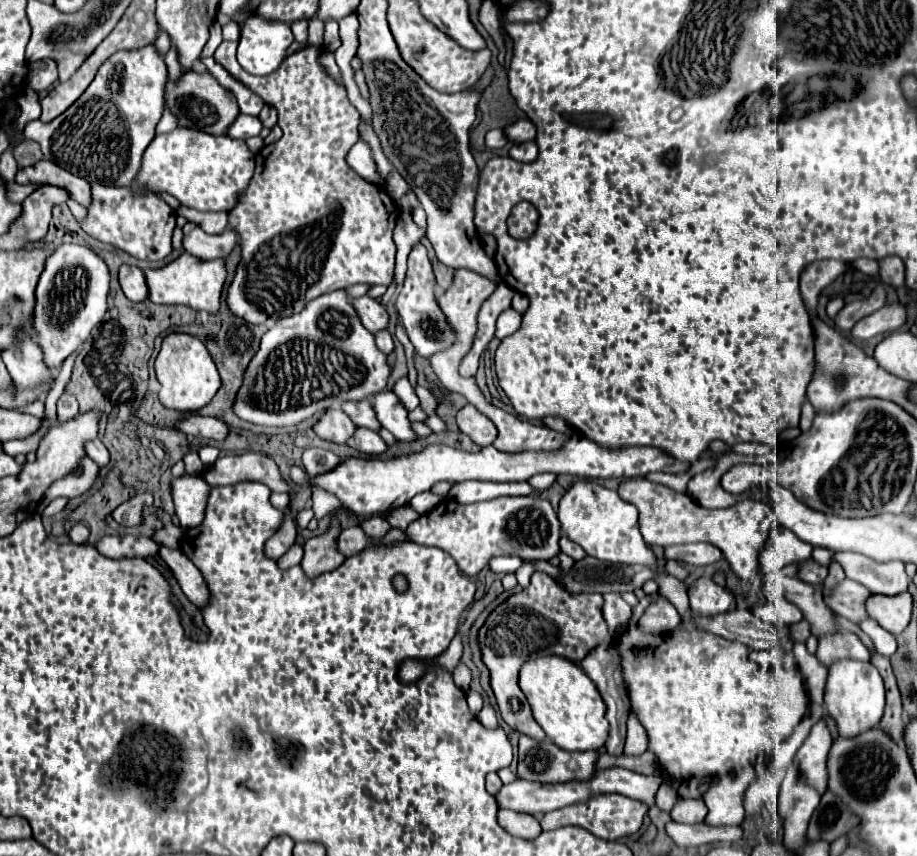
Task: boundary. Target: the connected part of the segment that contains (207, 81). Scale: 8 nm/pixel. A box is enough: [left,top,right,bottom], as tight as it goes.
[165,70,239,134]

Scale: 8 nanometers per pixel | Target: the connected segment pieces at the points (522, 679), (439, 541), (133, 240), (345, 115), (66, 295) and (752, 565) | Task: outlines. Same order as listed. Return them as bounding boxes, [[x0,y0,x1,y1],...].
[[519,656,609,752],[405,498,559,576],[79,182,175,260],[213,42,399,324],[31,244,109,370],[617,478,775,582]]

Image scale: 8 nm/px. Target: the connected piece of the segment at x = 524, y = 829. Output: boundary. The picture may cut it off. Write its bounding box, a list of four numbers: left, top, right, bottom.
[497,810,543,840]

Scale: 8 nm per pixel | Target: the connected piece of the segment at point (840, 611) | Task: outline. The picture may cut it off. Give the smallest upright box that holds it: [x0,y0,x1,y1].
[823,580,871,624]

